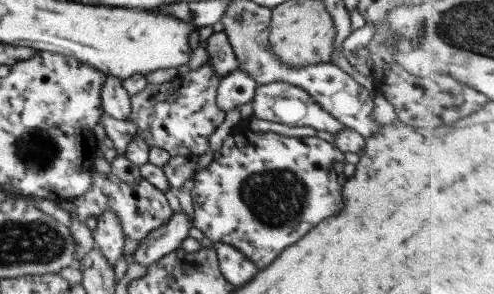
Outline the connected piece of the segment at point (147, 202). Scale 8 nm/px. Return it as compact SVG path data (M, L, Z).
M96 171L92 175L91 189L87 190L83 196L73 198L73 202L75 204L73 215L81 221L86 221L91 215L99 218L103 211L109 209L117 213L125 233L124 255L132 255L139 248L139 243L149 233L165 225L174 213L164 192L152 186L147 180L143 179L139 185L127 185L115 174L101 174Z

